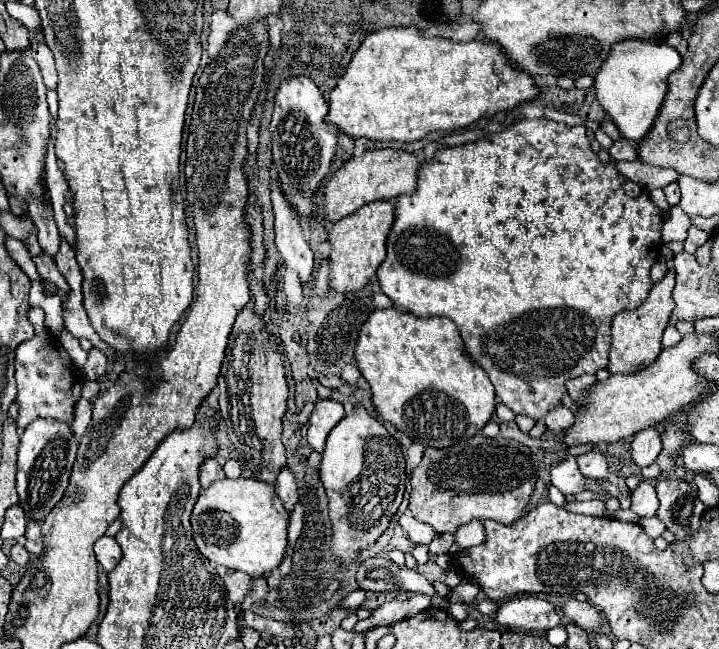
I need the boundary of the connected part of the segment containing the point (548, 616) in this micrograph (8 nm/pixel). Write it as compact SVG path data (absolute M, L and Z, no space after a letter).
M515 597L497 605L493 621L503 627L549 631L561 625L561 613L553 603L539 597Z

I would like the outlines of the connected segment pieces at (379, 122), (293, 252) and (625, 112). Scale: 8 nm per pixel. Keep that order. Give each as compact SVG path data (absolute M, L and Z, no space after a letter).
M391 27L391 29L383 29L383 31L377 31L377 33L371 33L363 39L359 51L355 51L351 63L347 65L345 69L345 75L337 81L335 89L331 91L331 99L329 99L329 115L327 115L327 121L337 125L341 131L345 131L347 135L351 137L369 137L369 139L377 139L377 141L417 141L421 137L425 137L427 133L431 132L445 132L452 133L457 130L463 130L465 127L469 127L471 123L483 119L483 117L489 117L489 115L495 115L497 111L511 111L515 109L517 105L523 105L531 99L539 97L539 87L533 79L531 73L519 69L517 65L511 65L511 61L507 59L505 51L493 43L493 41L487 41L487 39L475 39L475 41L467 41L467 43L455 43L451 39L445 39L445 37L425 37L417 27Z
M277 181L271 185L271 201L275 211L275 245L285 265L293 269L305 285L309 285L313 281L313 251L305 241L299 217L283 197Z
M625 39L611 49L607 63L595 75L595 93L601 107L611 115L619 133L629 141L641 141L653 127L665 95L669 91L669 75L683 63L681 55L667 43L643 43Z

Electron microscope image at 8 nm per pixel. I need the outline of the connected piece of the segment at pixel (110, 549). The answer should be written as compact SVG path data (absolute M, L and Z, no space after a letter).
M103 535L97 543L95 543L95 555L97 555L97 561L101 563L101 567L105 571L111 571L117 567L119 559L121 559L121 547L119 543L115 541L115 537L107 537Z

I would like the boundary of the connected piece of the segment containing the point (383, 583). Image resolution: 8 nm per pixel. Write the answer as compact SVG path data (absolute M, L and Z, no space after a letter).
M387 555L365 559L357 569L357 583L367 593L409 591L425 593L429 597L435 595L435 589L421 573L407 567L399 567Z

